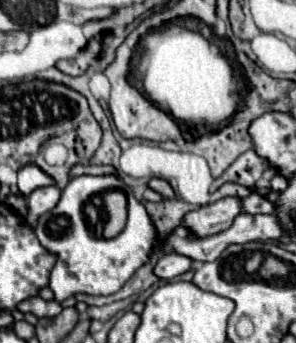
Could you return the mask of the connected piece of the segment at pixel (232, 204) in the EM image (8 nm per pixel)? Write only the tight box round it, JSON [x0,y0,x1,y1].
[182,198,242,238]

